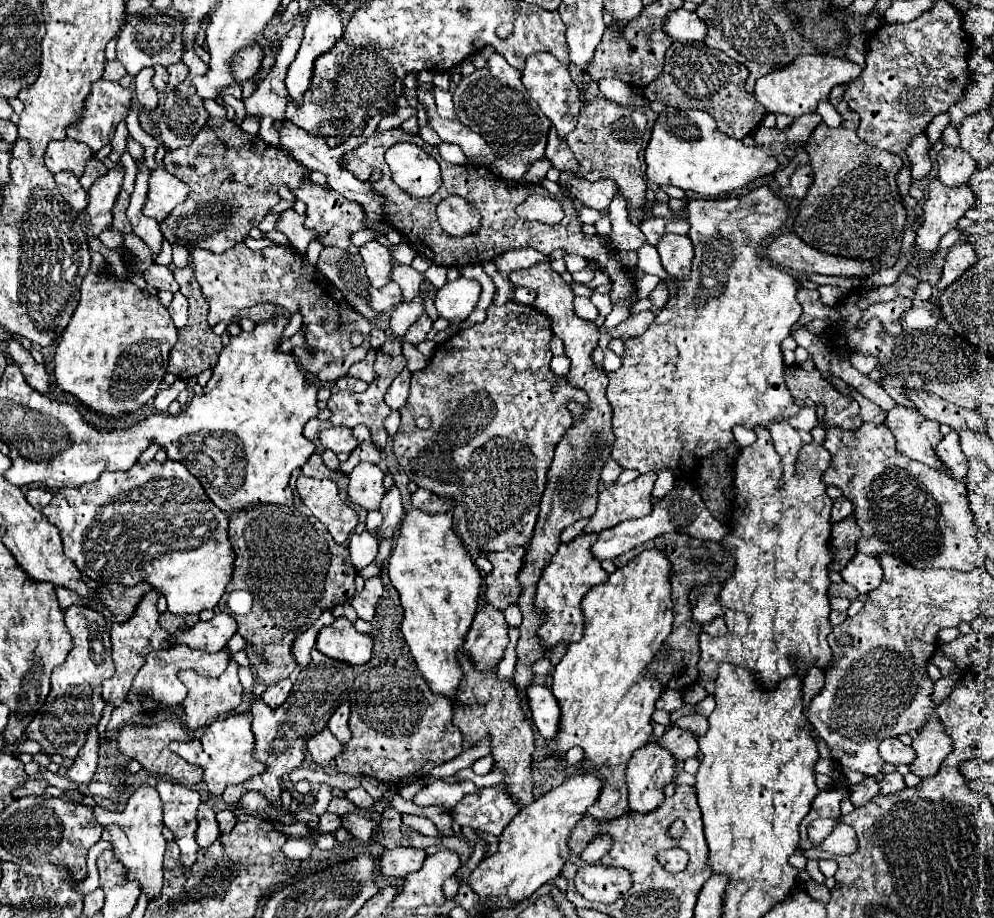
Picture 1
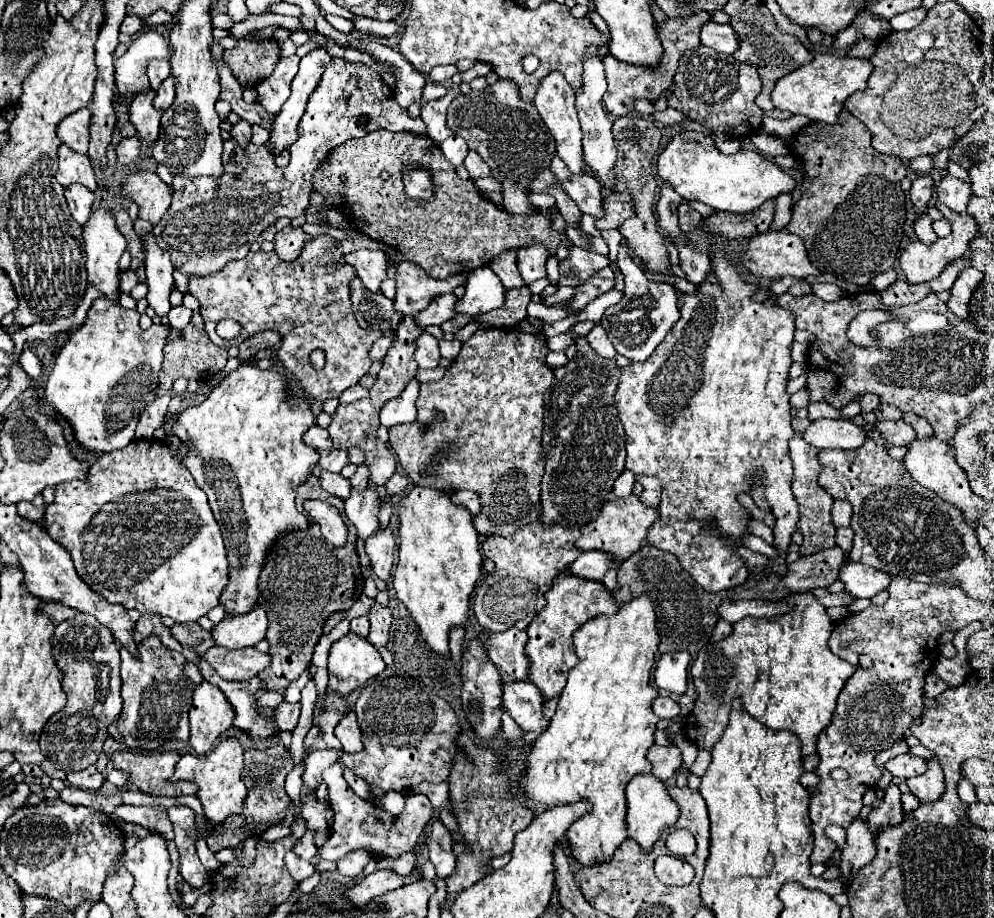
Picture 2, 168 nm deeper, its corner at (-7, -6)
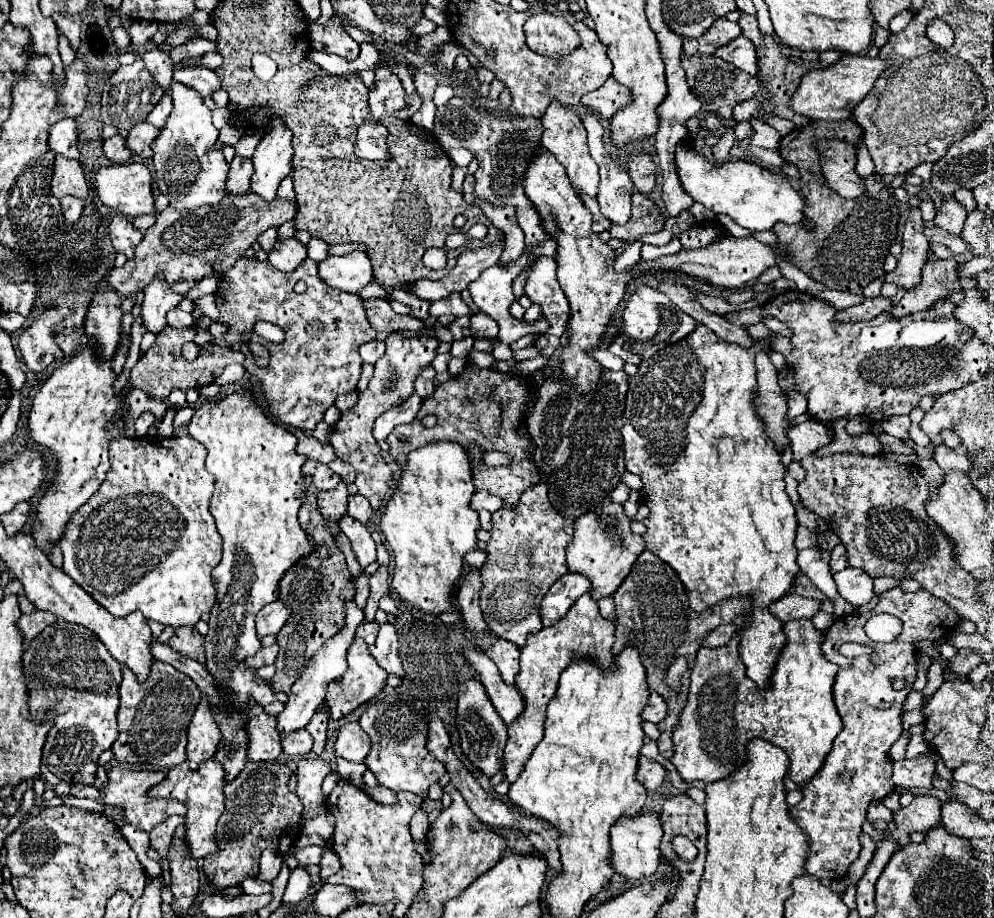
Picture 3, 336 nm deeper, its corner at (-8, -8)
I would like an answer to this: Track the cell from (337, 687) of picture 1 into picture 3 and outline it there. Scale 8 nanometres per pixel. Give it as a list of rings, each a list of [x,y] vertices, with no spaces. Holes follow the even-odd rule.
[[[245,762],[239,776],[225,786],[225,812],[217,824],[219,852],[203,860],[203,872],[213,882],[215,892],[225,886],[241,884],[249,876],[259,872],[259,856],[263,850],[285,854],[295,842],[301,828],[303,804],[297,794],[289,792],[287,782],[291,770],[281,762]]]

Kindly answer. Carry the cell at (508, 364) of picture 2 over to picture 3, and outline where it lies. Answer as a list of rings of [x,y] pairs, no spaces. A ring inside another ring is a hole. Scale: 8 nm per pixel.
[[[465,362],[465,368],[459,376],[453,376],[451,380],[443,382],[435,388],[433,396],[423,400],[423,406],[417,414],[417,418],[411,424],[401,424],[393,428],[393,432],[387,436],[389,454],[399,464],[407,464],[407,454],[415,450],[417,446],[425,446],[429,442],[437,440],[451,440],[463,446],[463,450],[469,454],[469,446],[477,444],[481,450],[481,458],[489,452],[503,452],[511,458],[511,464],[507,466],[489,466],[481,460],[481,464],[471,464],[473,468],[473,484],[475,490],[491,492],[499,498],[503,498],[503,508],[517,508],[521,494],[543,480],[541,472],[531,460],[529,446],[533,440],[529,436],[523,436],[519,430],[525,428],[525,418],[533,410],[533,404],[537,400],[535,388],[529,384],[527,376],[519,376],[513,372],[499,372],[495,368],[479,368],[473,362]],[[425,414],[435,414],[439,418],[437,426],[427,430],[421,424],[421,418]]]

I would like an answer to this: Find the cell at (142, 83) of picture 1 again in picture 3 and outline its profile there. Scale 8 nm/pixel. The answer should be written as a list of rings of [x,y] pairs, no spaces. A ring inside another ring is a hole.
[[[139,122],[139,124],[135,124],[135,126],[129,130],[129,136],[125,138],[125,142],[129,144],[129,148],[131,148],[135,154],[151,156],[151,154],[153,154],[151,144],[153,144],[153,140],[155,140],[157,136],[159,136],[159,130],[157,130],[153,124]]]

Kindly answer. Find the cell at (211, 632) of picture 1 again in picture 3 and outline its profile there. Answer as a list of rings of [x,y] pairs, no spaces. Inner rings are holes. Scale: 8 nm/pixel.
[[[277,600],[277,602],[263,606],[257,618],[259,618],[259,636],[263,638],[267,634],[277,634],[281,630],[285,620],[289,618],[289,610],[285,610],[283,604]]]

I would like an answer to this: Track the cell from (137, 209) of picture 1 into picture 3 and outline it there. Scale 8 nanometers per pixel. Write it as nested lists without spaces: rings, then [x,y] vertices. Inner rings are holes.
[[[159,272],[149,286],[145,288],[145,300],[143,300],[143,310],[141,310],[141,318],[143,324],[147,326],[147,330],[151,332],[161,332],[167,326],[167,312],[173,310],[179,302],[183,300],[181,294],[177,294],[169,282],[165,280],[165,274]]]

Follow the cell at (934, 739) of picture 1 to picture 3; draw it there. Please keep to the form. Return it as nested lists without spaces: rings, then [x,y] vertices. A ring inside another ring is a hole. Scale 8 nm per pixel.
[[[919,794],[913,798],[913,802],[905,808],[901,808],[895,814],[895,824],[897,828],[891,832],[891,838],[899,844],[905,846],[909,844],[909,834],[919,830],[927,832],[929,828],[937,826],[941,820],[941,802],[939,798],[931,794]]]

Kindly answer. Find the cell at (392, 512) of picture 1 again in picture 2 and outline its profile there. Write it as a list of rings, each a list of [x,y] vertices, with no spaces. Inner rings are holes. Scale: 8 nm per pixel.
[[[392,528],[378,530],[366,540],[366,552],[372,560],[372,572],[384,582],[388,582],[394,564],[394,546],[396,542],[394,542]]]

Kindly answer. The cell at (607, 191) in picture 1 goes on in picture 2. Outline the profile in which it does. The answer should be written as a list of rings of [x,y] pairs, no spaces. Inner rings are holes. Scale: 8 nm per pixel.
[[[618,192],[616,194],[608,194],[604,198],[604,210],[606,210],[606,216],[596,220],[596,228],[598,230],[620,228],[622,222],[634,214],[632,198],[628,194],[618,194]]]

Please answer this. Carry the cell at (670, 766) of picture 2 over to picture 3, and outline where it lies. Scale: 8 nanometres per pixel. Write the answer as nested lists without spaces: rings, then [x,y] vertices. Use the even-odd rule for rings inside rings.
[[[641,756],[639,760],[639,770],[641,770],[641,780],[645,780],[647,792],[655,792],[667,776],[667,770],[659,762],[645,758],[645,756]]]

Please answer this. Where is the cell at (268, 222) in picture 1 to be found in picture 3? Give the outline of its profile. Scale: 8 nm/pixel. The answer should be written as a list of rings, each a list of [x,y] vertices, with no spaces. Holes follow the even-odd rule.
[[[271,228],[271,230],[267,230],[267,232],[263,232],[259,238],[257,238],[257,242],[261,244],[261,248],[263,250],[273,250],[273,246],[275,246],[275,242],[279,240],[279,234],[277,234],[277,230],[275,228]]]

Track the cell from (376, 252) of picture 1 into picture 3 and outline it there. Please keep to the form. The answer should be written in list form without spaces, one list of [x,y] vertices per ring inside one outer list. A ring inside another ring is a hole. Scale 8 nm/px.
[[[363,252],[329,256],[327,260],[319,262],[319,276],[337,290],[357,294],[373,280],[373,266]]]

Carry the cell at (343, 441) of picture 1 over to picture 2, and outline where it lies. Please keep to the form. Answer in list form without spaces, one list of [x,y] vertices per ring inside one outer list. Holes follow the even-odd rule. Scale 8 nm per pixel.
[[[320,450],[320,466],[328,472],[340,472],[348,464],[348,454],[344,450]]]

